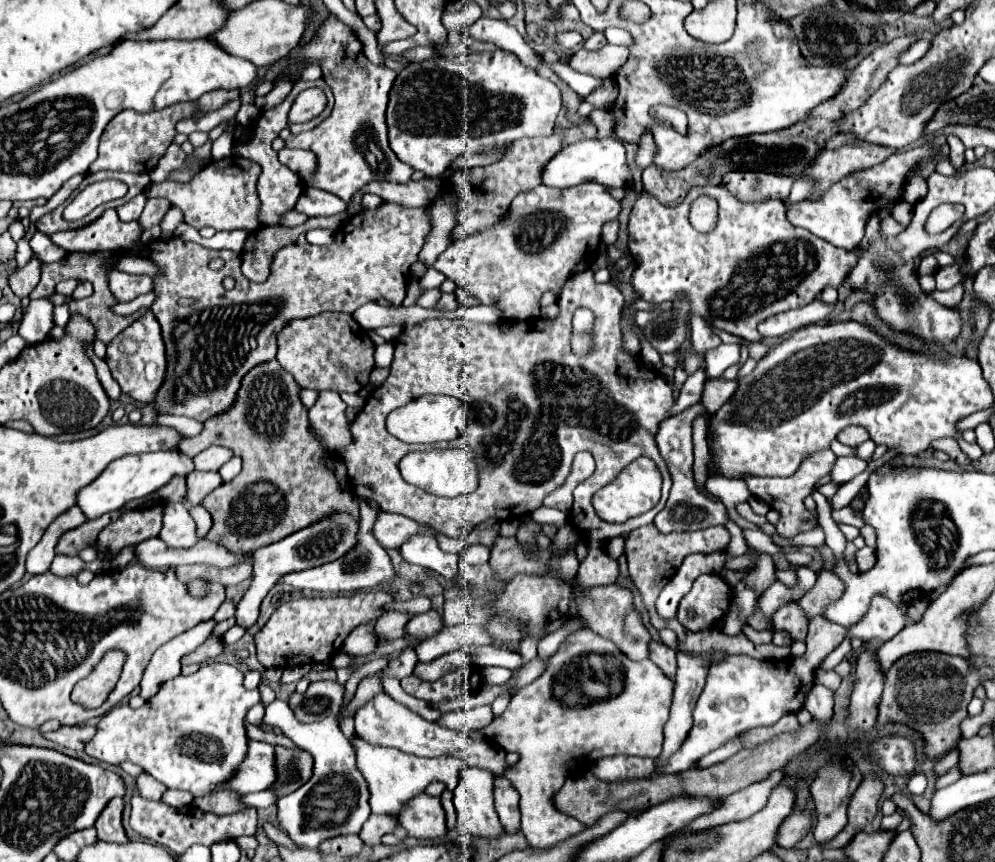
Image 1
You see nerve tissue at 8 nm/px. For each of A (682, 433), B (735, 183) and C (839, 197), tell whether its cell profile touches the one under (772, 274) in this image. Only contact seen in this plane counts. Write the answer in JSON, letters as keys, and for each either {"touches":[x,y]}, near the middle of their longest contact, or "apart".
{"A":"apart","B":{"touches":[748,201]},"C":{"touches":[815,234]}}

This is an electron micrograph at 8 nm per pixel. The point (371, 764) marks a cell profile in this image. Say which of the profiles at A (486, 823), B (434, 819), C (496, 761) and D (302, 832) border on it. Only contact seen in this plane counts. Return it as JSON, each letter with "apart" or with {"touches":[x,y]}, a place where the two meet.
{"A":{"touches":[458,779]},"B":{"touches":[407,801]},"C":{"touches":[398,748]},"D":{"touches":[360,773]}}

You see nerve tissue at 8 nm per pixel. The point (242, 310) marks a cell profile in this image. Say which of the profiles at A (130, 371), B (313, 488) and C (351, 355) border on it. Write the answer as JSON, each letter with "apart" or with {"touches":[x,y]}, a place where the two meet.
{"A":{"touches":[165,352]},"B":{"touches":[237,389]},"C":{"touches":[306,317]}}

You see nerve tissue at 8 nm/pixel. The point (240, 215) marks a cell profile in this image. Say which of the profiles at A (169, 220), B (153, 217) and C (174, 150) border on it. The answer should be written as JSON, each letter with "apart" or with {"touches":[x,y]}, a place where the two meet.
{"A":{"touches":[180,210]},"B":{"touches":[161,197]},"C":{"touches":[159,182]}}

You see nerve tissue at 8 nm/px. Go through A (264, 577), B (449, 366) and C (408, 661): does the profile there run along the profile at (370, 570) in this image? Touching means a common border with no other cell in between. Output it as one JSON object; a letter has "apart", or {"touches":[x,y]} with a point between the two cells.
{"A":{"touches":[330,561]},"B":{"touches":[372,499]},"C":"apart"}

